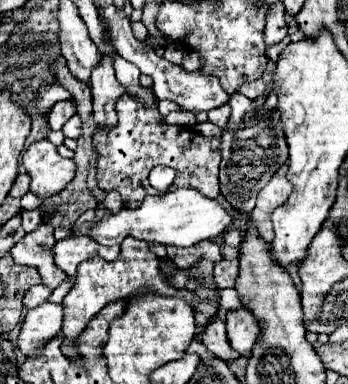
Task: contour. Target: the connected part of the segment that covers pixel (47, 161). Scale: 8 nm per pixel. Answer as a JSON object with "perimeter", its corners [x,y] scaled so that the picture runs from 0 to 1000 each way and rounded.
{"perimeter":[[[112,365],[66,396],[66,432],[89,469],[89,500],[129,521],[170,505],[216,464],[216,422],[170,406],[164,380]]]}

